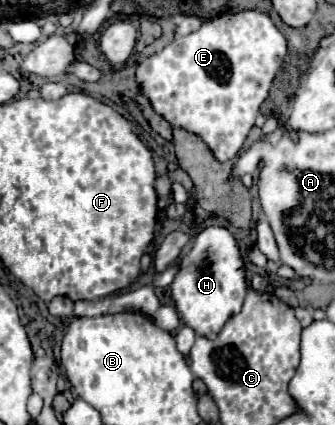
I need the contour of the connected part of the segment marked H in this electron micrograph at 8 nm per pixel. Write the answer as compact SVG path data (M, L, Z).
M205 226L191 240L191 248L179 260L179 272L171 284L171 296L183 322L197 334L213 338L221 326L237 314L247 296L247 272L237 238L225 226Z

